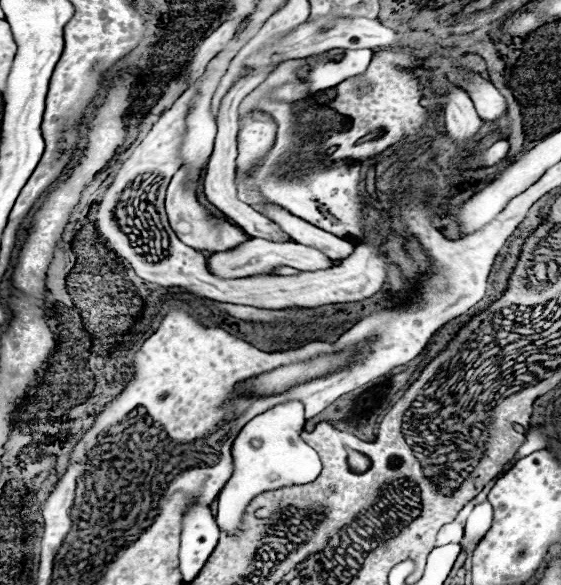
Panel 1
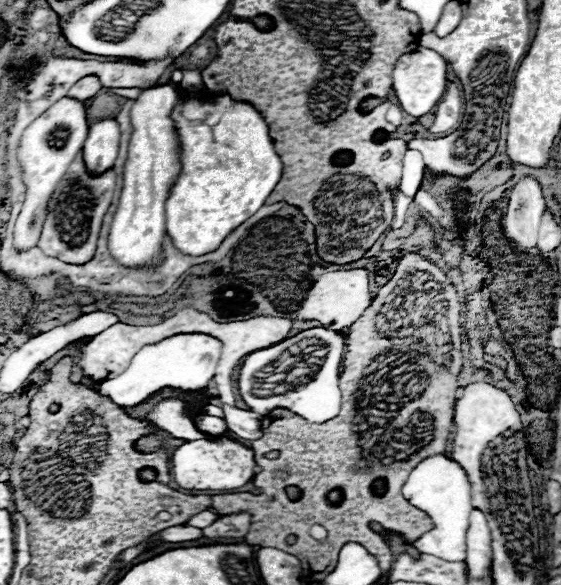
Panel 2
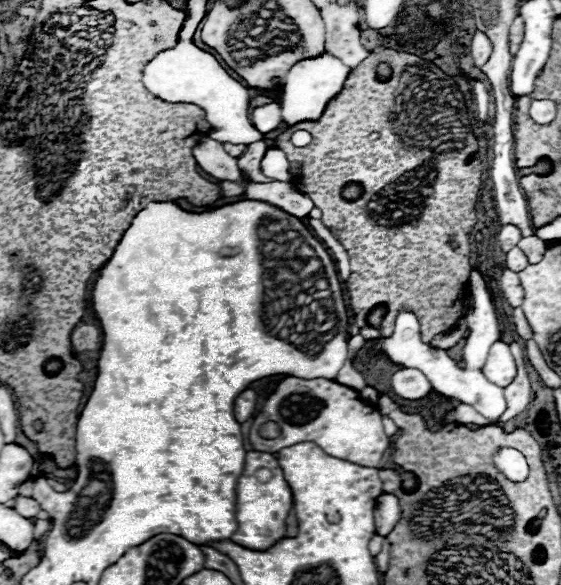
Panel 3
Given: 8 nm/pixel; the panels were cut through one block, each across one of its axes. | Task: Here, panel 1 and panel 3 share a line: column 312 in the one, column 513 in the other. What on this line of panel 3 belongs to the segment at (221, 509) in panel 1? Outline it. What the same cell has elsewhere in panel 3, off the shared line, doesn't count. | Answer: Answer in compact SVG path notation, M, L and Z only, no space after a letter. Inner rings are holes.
M502 448L498 452L496 466L504 476L508 476L508 480L514 480L514 482L522 482L528 476L526 458L518 450L512 450L512 448Z

